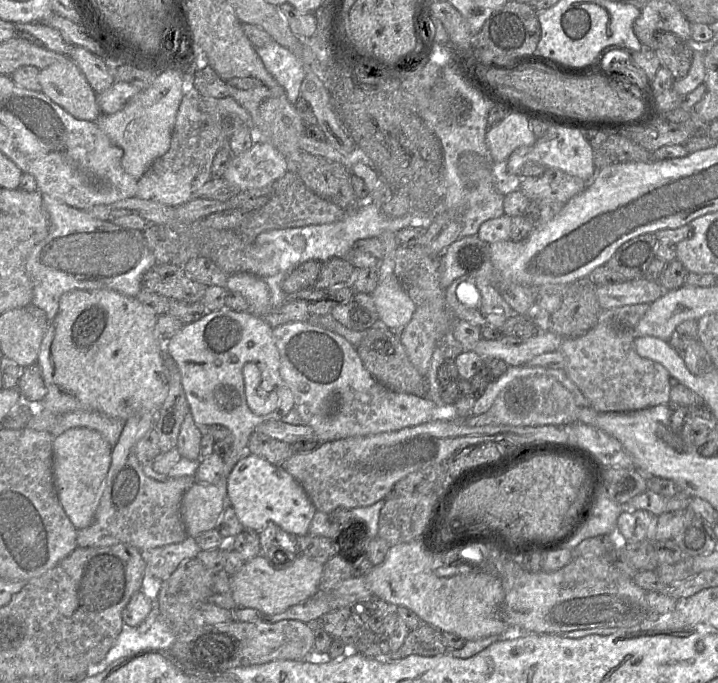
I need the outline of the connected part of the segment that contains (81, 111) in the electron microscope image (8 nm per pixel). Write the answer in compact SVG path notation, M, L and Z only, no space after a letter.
M69 57L40 70L39 82L41 91L74 118L95 122L100 116L97 94Z

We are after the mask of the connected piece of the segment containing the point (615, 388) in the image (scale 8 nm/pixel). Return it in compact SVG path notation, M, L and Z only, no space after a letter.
M649 304L624 305L603 310L591 330L577 337L565 338L558 349L566 359L565 372L598 413L637 411L670 402L671 375L668 370L660 363L638 355L634 347L635 327L648 310Z

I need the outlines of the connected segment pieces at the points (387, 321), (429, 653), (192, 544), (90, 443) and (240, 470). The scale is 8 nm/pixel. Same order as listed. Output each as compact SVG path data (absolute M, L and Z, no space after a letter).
M396 233L379 236L384 247L384 258L379 264L379 280L372 292L379 323L399 333L409 324L417 308L394 275L394 255L398 248Z
M421 624L418 628L411 630L406 637L404 643L402 646L395 652L390 652L388 656L383 656L383 657L389 657L390 660L401 660L404 659L410 655L418 655L418 656L425 656L425 657L433 657L436 655L441 655L445 654L448 651L448 648L443 642L443 634L442 632L437 629L436 627L433 627L428 624Z
M192 537L183 542L148 549L141 552L146 570L156 578L167 579L180 565L189 558L195 558L201 551Z
M71 428L53 439L53 478L59 501L77 530L88 527L100 502L112 447L97 431Z
M246 453L228 476L227 505L233 507L244 529L263 531L269 522L298 537L308 534L316 508L299 483L282 467Z

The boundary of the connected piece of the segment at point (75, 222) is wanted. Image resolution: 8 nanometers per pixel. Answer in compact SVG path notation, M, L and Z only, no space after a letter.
M47 194L41 195L50 226L48 235L34 246L27 259L27 272L34 287L31 304L43 309L50 323L58 312L60 297L69 291L113 290L136 297L142 289L144 273L156 265L143 232L117 226Z

